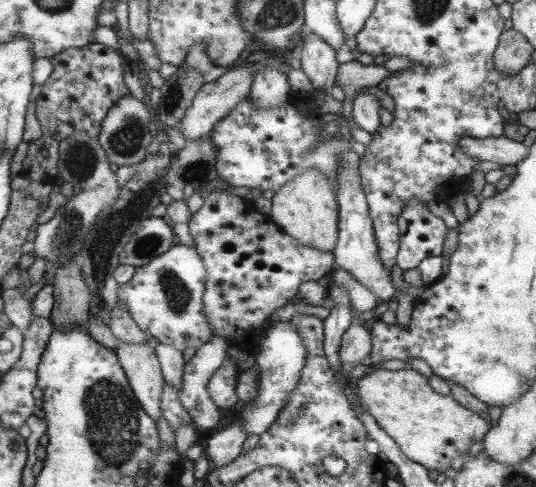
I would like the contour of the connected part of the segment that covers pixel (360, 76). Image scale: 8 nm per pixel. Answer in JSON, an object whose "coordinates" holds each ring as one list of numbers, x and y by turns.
{"coordinates":[[356,60,338,64,335,85,341,87,344,100,341,101,342,107,336,114,348,124,349,128,356,127,351,115,351,106,357,89,375,86,376,83,389,75,393,75,393,73,387,71,383,65,361,65]]}

